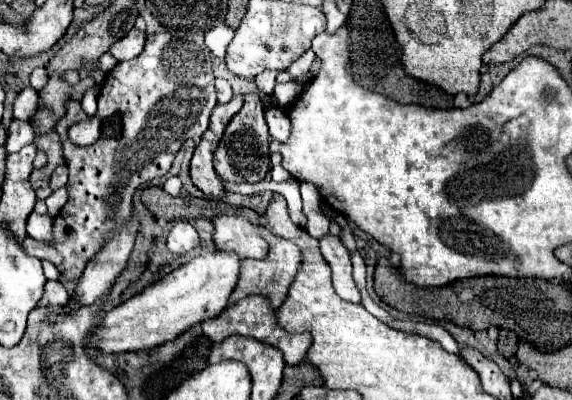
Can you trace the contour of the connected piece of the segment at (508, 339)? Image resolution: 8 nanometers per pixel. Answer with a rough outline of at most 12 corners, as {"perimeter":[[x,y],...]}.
{"perimeter":[[500,330],[498,350],[504,358],[512,358],[518,348],[518,336]]}

